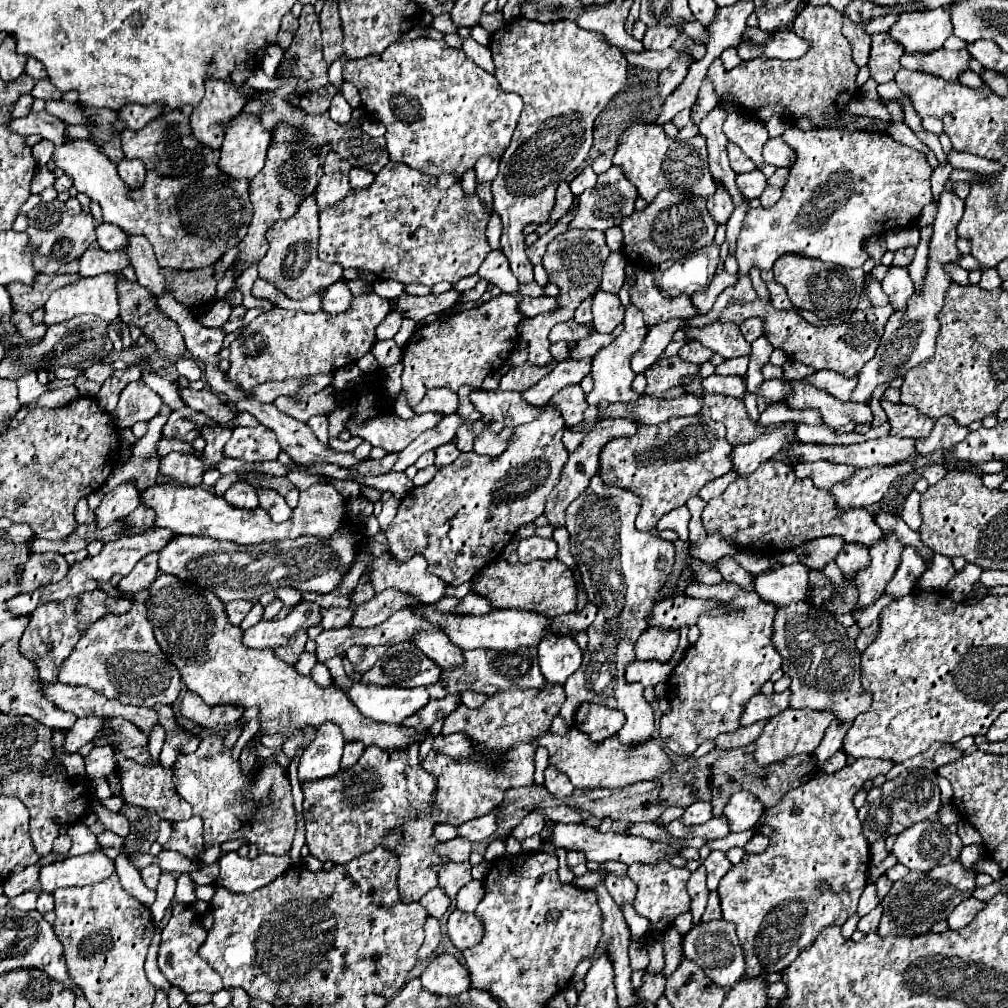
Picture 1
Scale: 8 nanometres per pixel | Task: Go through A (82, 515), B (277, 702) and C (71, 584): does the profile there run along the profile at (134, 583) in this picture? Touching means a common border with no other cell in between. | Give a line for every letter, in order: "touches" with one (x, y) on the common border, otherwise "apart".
A: apart
B: touches (154, 579)
C: touches (138, 561)

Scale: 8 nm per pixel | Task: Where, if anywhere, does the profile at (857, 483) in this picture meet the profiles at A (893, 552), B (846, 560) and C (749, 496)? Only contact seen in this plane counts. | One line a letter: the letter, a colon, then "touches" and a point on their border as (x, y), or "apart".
A: apart
B: apart
C: touches (844, 508)

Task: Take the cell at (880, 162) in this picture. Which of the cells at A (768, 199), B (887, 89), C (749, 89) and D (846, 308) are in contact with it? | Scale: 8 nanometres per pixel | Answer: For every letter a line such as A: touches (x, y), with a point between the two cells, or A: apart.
A: touches (775, 201)
B: apart
C: touches (851, 129)
D: touches (815, 257)

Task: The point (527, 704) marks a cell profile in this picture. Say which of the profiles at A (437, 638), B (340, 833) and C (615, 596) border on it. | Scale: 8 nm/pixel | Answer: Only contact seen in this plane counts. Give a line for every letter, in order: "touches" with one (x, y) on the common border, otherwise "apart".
A: apart
B: touches (436, 788)
C: touches (564, 700)

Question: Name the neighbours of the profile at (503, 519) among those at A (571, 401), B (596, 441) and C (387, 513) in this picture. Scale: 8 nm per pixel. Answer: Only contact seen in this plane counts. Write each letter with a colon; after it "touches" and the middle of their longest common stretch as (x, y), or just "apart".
A: touches (556, 407)
B: touches (556, 484)
C: touches (393, 517)

